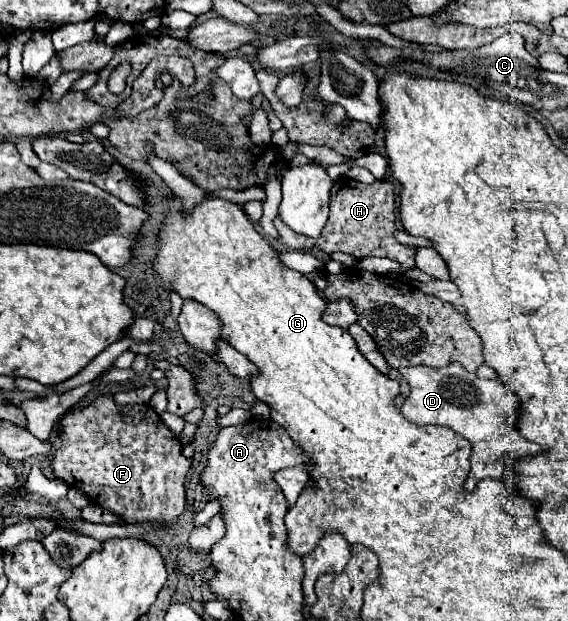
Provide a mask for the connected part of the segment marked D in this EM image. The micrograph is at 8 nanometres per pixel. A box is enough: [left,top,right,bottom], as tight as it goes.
[398,363,546,491]

